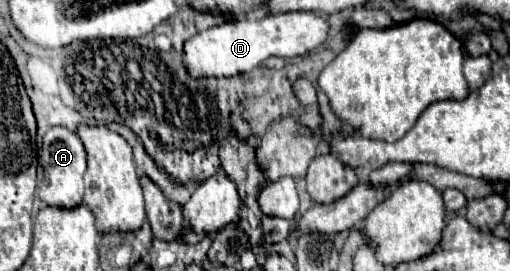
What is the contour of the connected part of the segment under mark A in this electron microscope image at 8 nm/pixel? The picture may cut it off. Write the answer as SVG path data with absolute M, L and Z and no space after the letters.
M52 127L42 139L42 169L44 169L44 179L38 189L40 199L46 205L52 207L76 207L82 203L84 195L84 171L86 171L86 151L76 135L76 131L70 131L66 127Z

